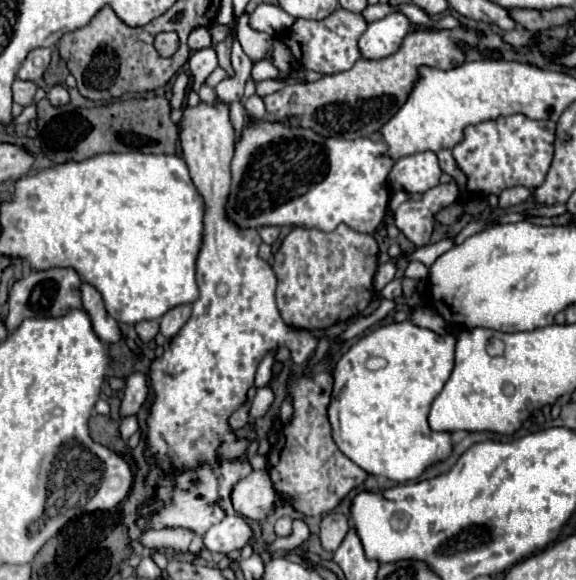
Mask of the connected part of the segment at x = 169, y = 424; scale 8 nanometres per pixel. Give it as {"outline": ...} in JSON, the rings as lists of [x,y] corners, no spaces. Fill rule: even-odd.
{"outline":[[[216,98],[216,106],[204,102],[184,106],[178,122],[178,138],[190,178],[206,202],[204,244],[196,264],[200,296],[192,304],[190,320],[172,338],[164,356],[152,364],[156,400],[148,416],[148,448],[162,468],[168,468],[170,462],[180,462],[178,468],[182,474],[174,478],[172,486],[158,490],[154,506],[160,506],[158,500],[162,500],[162,508],[156,516],[148,516],[146,508],[140,512],[144,514],[142,526],[146,528],[186,526],[202,536],[214,522],[226,516],[212,502],[228,496],[232,486],[252,472],[248,460],[238,460],[248,444],[230,432],[228,416],[246,402],[246,392],[254,384],[260,360],[276,348],[287,347],[294,364],[304,364],[320,338],[308,330],[288,328],[276,306],[274,270],[258,258],[258,246],[262,244],[258,232],[240,230],[226,218],[224,204],[230,190],[230,162],[236,138],[230,122],[230,104]],[[218,456],[222,456],[222,464],[216,468],[214,462]]]}

